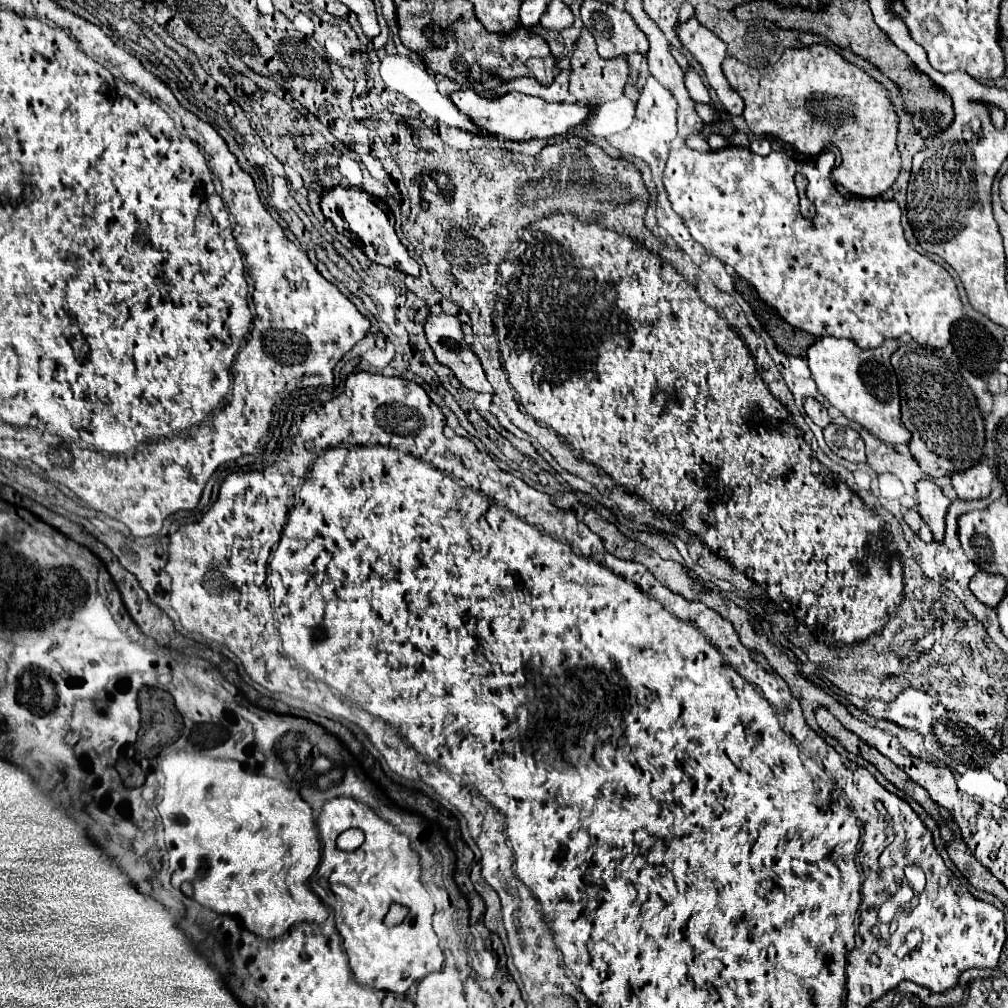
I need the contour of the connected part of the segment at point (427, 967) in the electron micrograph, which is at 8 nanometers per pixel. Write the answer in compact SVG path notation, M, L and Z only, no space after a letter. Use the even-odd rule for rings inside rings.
M349 797L329 799L315 823L323 853L317 871L309 879L309 887L335 913L335 927L343 939L355 981L371 989L405 993L411 983L439 971L443 953L439 949L439 937L431 927L435 905L419 881L419 857L411 851L409 839L367 805ZM349 827L361 829L365 833L365 843L345 853L337 849L335 839ZM319 879L327 879L329 885L321 887ZM391 903L401 903L411 909L407 931L401 931L401 925L395 929L383 925L383 917Z

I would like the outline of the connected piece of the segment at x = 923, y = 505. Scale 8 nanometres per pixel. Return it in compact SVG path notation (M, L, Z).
M921 479L917 481L917 503L919 515L927 521L935 539L941 539L945 531L945 513L951 501L931 479Z

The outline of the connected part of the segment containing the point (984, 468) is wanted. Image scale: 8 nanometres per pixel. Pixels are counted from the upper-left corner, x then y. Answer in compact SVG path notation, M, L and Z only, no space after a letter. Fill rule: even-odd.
M987 455L981 457L973 467L965 471L957 471L951 475L953 487L961 499L981 499L991 493L993 469L987 461Z

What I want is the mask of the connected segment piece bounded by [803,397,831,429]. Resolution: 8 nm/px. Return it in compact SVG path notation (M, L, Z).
M813 397L805 399L803 409L805 409L805 413L813 419L813 423L815 423L815 425L819 425L821 429L823 429L823 427L827 427L827 425L831 423L831 417L829 417L827 409L825 409L817 399L813 399Z

